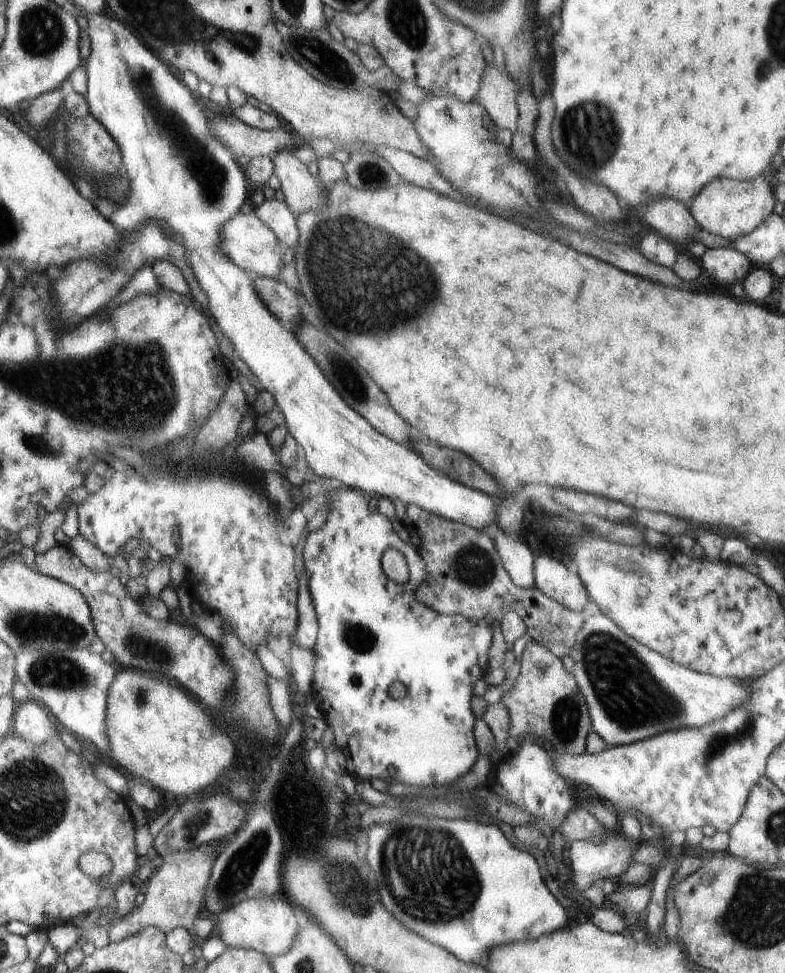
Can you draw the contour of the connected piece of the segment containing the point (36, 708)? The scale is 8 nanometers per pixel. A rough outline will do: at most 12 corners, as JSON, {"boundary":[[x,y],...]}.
{"boundary":[[30,698],[17,704],[12,731],[38,745],[62,730]]}

